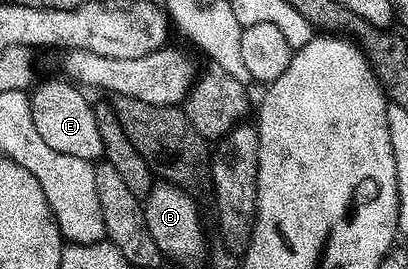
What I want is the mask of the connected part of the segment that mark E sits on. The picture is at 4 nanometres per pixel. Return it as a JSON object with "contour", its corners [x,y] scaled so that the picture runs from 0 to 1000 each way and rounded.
{"contour":[[[157,290],[100,305],[76,338],[71,401],[78,405],[78,461],[118,550],[150,576],[194,584],[218,602],[252,576],[245,491],[235,465],[228,390],[184,309]]]}

